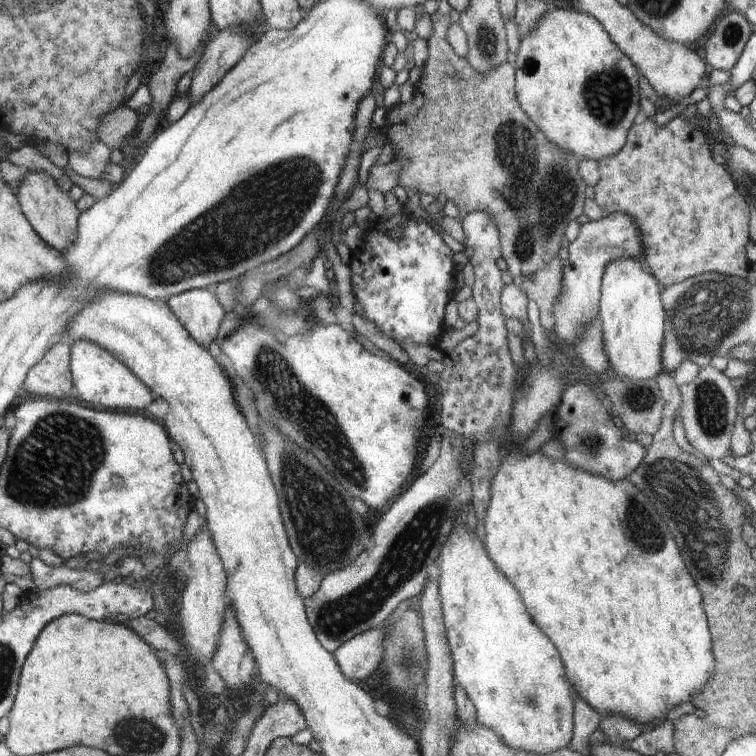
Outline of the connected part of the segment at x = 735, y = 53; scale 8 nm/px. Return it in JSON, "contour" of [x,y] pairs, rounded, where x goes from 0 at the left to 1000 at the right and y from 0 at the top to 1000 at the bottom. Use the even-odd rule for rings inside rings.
{"contour":[[[976,15],[958,20],[946,30],[944,42],[931,61],[934,83],[948,93],[963,94],[976,82],[999,36]]]}

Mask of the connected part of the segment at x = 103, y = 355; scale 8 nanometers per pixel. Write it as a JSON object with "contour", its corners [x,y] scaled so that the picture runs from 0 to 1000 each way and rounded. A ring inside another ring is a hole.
{"contour":[[[103,450],[93,455],[93,489],[95,495],[95,505],[98,513],[102,512],[104,526],[124,534],[128,540],[148,540],[151,542],[190,542],[205,529],[205,521],[190,508],[180,500],[164,484],[159,476],[153,476],[153,471],[148,471],[147,466],[132,460],[124,452],[116,450]]]}

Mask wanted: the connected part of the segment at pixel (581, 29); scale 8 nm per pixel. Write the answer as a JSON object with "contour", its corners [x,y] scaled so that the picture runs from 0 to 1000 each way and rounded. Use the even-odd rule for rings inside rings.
{"contour":[[[728,9],[712,26],[709,37],[688,52],[683,70],[681,116],[685,135],[696,153],[735,196],[763,206],[767,212],[796,212],[820,201],[831,173],[848,146],[847,95],[807,53],[796,32],[763,13]]]}

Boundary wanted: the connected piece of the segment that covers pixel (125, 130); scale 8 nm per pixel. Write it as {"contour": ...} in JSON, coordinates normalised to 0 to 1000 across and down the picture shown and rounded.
{"contour":[[[161,139],[135,156],[132,169],[130,169],[131,185],[140,193],[146,193],[148,198],[159,197],[171,187],[181,163],[180,148]]]}

